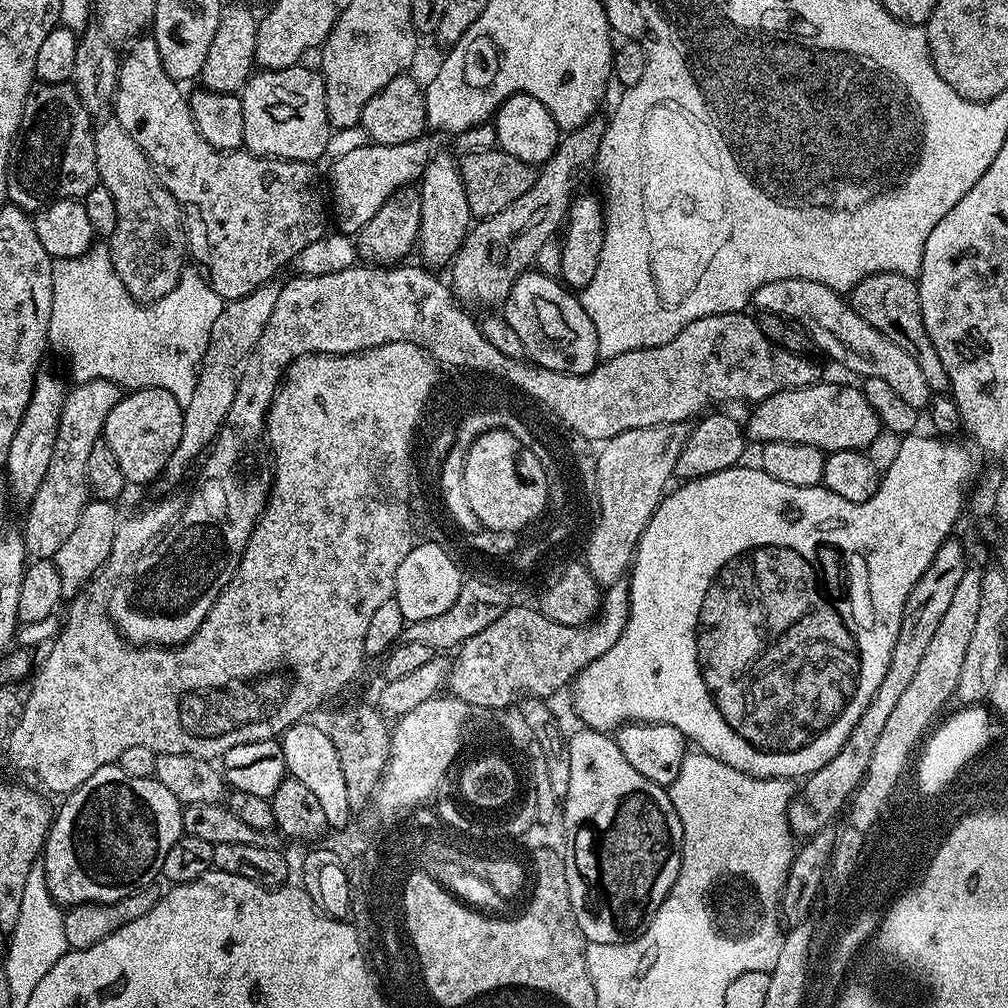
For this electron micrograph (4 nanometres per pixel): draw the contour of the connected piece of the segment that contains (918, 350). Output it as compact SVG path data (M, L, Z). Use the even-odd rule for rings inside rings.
M879 272L870 275L852 289L850 306L864 321L870 322L880 333L886 334L896 346L901 346L902 350L917 362L922 374L925 375L926 384L934 394L945 395L951 389L945 366L938 358L930 336L926 334L919 287L911 277L898 275L896 272Z

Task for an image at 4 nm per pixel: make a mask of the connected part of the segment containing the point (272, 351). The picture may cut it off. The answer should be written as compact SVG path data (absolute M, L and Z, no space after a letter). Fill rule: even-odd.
M353 266L348 269L339 270L338 273L332 273L332 274L322 274L321 277L310 277L310 276L304 276L304 275L293 275L293 280L289 282L287 285L286 283L281 287L280 293L278 294L278 302L274 302L274 310L270 314L270 322L266 322L266 330L262 330L262 338L258 338L258 342L255 346L252 348L252 352L249 354L247 360L244 362L244 367L238 377L238 383L236 385L236 393L234 394L234 402L230 406L230 414L224 419L223 426L220 427L220 433L216 436L216 439L214 443L211 445L210 451L203 457L202 465L204 464L204 469L200 472L200 481L196 484L196 489L192 492L192 497L188 500L188 505L181 507L179 509L178 515L175 520L173 520L172 524L169 526L168 529L164 531L163 536L160 537L159 540L156 541L155 544L151 545L141 555L140 559L135 561L134 567L123 577L125 578L124 581L121 582L120 585L117 586L116 589L113 590L112 593L109 594L109 596L106 596L106 611L108 613L109 620L112 621L113 624L116 626L117 632L120 633L121 636L124 637L125 640L128 641L129 644L135 644L137 646L179 646L184 643L185 640L189 640L192 635L196 633L198 630L198 626L202 626L202 622L206 617L208 616L208 611L214 606L214 602L218 597L220 597L220 591L225 588L230 581L232 581L232 577L236 574L236 567L240 565L240 559L242 558L242 554L246 550L246 546L248 545L248 539L250 538L250 534L254 530L254 526L256 525L256 521L259 520L262 513L264 513L264 505L268 502L268 493L270 491L270 476L269 473L266 471L263 472L262 469L259 468L258 465L256 465L256 451L259 450L260 444L262 448L262 441L265 439L266 436L266 425L268 423L268 408L272 404L272 397L276 395L276 389L280 386L280 381L284 375L285 372L288 370L289 364L292 363L292 361L297 360L300 356L311 356L313 354L323 354L325 356L345 356L346 354L350 354L351 352L364 352L367 350L367 348L377 348L378 346L382 346L383 344L389 344L390 342L394 342L395 340L400 340L403 337L411 337L412 340L417 341L423 341L423 344L427 344L430 348L436 349L436 352L440 352L440 354L448 354L450 350L448 348L464 348L464 362L470 362L470 364L476 364L474 360L468 360L466 356L470 354L468 350L466 350L466 346L464 344L480 344L480 340L484 335L482 334L482 330L480 329L479 323L474 319L471 320L470 317L467 316L465 309L461 307L461 305L458 303L455 296L452 295L451 287L447 283L444 284L442 281L439 280L436 276L431 276L429 269L424 266L419 266L420 268L400 268L404 266L368 266L372 268L360 268L361 266Z

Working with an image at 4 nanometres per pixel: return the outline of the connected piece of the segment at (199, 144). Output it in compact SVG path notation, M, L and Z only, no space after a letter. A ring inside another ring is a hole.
M141 34L127 45L128 53L121 55L118 60L119 68L116 78L116 94L114 97L114 118L122 126L122 130L126 130L126 134L130 134L130 138L134 138L134 142L138 142L138 146L142 150L142 154L146 154L149 166L156 175L160 185L168 191L171 196L176 199L176 203L182 209L182 224L186 229L186 248L192 256L201 264L199 267L206 273L208 285L214 290L214 294L218 294L224 301L237 300L246 294L250 294L254 289L261 288L263 284L269 283L273 279L272 276L279 270L283 264L291 265L296 255L300 251L306 249L310 242L315 242L322 238L326 233L324 227L324 200L326 204L326 196L320 193L320 184L316 181L316 172L311 163L303 160L278 160L267 156L254 156L247 150L237 150L234 152L220 152L214 146L210 146L210 142L206 142L206 138L202 138L202 134L198 134L198 126L194 126L194 118L192 111L188 105L188 96L180 93L181 85L170 78L170 74L166 74L166 70L162 66L162 58L158 58L158 46L156 39L151 34Z

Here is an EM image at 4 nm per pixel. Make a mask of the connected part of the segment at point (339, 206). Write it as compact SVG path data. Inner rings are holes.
M420 137L416 140L411 140L408 143L396 143L396 144L373 144L369 142L364 146L360 146L360 148L356 148L355 150L351 150L351 152L346 153L346 155L342 156L338 160L335 160L331 163L332 167L332 196L330 192L330 200L334 202L334 220L337 224L335 226L339 233L343 233L345 235L354 236L357 235L361 229L364 228L366 222L370 222L371 218L374 218L374 215L378 212L379 207L382 206L384 202L386 202L387 198L390 198L390 194L394 192L394 190L398 190L400 188L407 187L423 176L424 168L428 164L428 159L432 153L432 146L430 146L429 142L427 141L427 137Z

